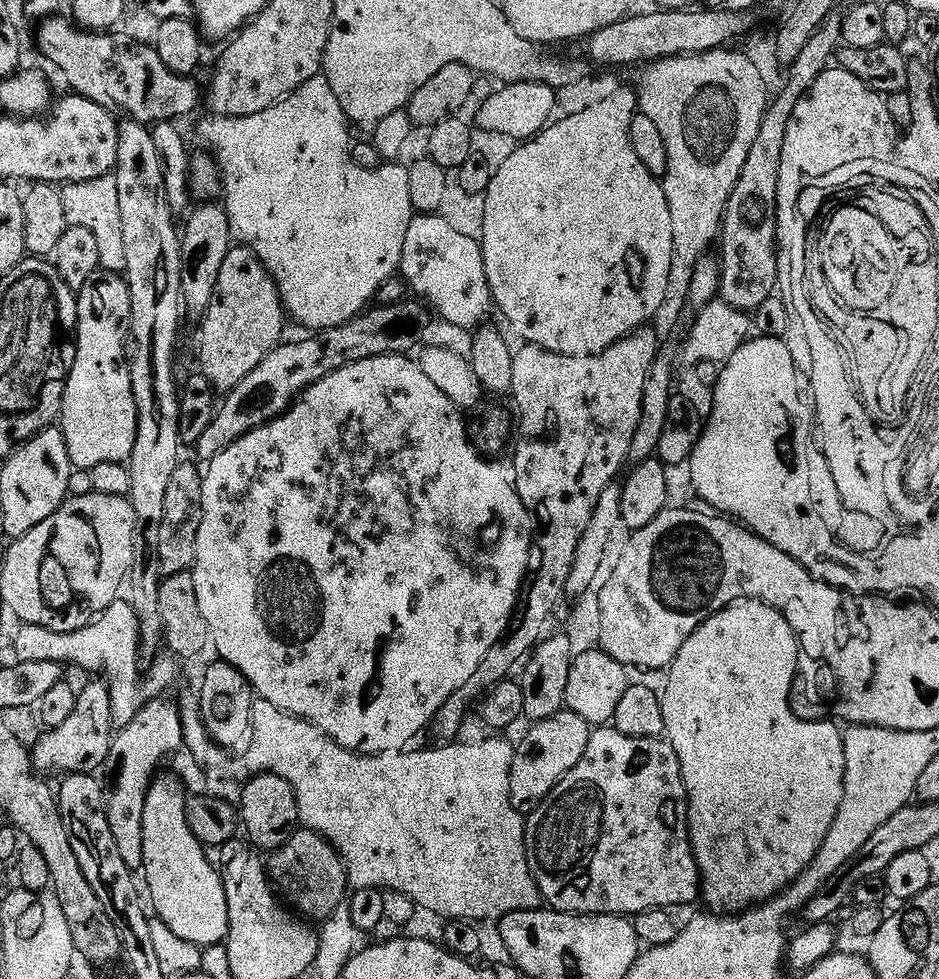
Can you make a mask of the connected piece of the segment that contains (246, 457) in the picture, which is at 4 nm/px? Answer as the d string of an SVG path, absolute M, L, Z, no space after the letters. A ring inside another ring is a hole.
M407 355L398 356L375 356L366 358L362 362L354 362L342 366L334 374L322 378L314 386L310 386L304 391L303 397L296 401L288 411L280 415L276 420L271 420L266 426L255 428L252 432L247 432L242 438L238 438L222 454L218 454L214 459L207 461L202 475L202 522L198 526L198 550L190 569L194 578L194 591L198 594L198 606L202 609L202 618L206 618L208 627L208 638L211 647L216 647L216 652L223 663L229 664L231 668L244 675L253 693L259 699L270 702L280 712L287 716L297 716L299 720L304 720L325 736L333 740L335 744L344 744L344 720L364 720L364 748L363 755L366 756L386 756L389 754L399 754L409 747L408 744L424 727L431 725L436 716L442 710L442 706L448 701L459 688L466 686L470 678L474 678L478 666L482 666L482 658L490 654L490 646L494 646L504 637L507 627L512 622L512 616L516 613L516 606L520 602L520 594L526 584L526 577L530 572L530 565L534 560L534 521L531 514L526 510L522 498L516 493L515 483L510 479L510 472L500 464L487 464L482 457L476 453L474 445L468 441L468 428L464 425L465 413L457 408L430 378L426 378L423 367L416 364ZM484 548L492 548L488 560L492 566L486 568L476 568L475 564L483 562Z

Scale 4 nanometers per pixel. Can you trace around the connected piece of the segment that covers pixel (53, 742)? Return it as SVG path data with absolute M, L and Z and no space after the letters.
M103 679L89 680L92 681L84 689L79 689L74 714L70 714L70 718L66 718L62 726L45 731L31 745L30 755L37 773L96 774L99 773L99 768L103 769L107 765L114 735L112 699Z

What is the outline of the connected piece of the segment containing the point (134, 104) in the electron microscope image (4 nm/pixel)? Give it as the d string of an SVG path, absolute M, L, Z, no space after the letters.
M64 14L49 16L47 20L39 21L36 32L36 44L40 52L64 75L71 91L78 96L85 96L90 102L121 114L140 124L155 126L165 122L179 121L179 116L188 116L196 107L202 104L202 88L195 84L195 79L179 76L162 63L155 47L151 43L139 44L132 36L112 36L111 31L85 30L75 19L64 17Z

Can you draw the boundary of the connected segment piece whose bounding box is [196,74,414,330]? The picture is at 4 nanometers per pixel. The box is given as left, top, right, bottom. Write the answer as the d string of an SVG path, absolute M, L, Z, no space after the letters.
M325 75L310 78L294 94L290 94L282 102L270 106L270 110L262 110L262 114L250 114L242 118L229 116L212 116L207 118L196 128L196 136L204 144L209 144L216 153L214 159L220 169L222 177L222 203L228 211L228 221L232 227L232 239L237 245L249 248L251 252L264 264L264 268L274 278L278 286L280 301L284 303L284 311L292 316L308 330L323 330L337 328L346 322L356 319L377 299L377 292L392 276L397 275L402 258L402 246L406 242L406 230L410 230L410 222L414 209L410 200L409 169L399 162L388 162L383 166L372 169L360 169L352 161L352 149L348 142L348 127L350 121L345 116L334 90L330 88Z

